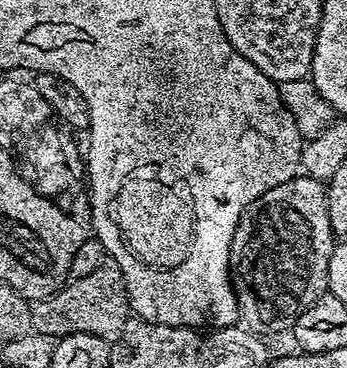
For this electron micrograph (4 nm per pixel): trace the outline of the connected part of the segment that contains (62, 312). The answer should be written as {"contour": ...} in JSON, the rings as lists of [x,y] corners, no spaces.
{"contour":[[[103,264],[82,279],[67,281],[52,296],[37,299],[30,308],[30,324],[37,333],[49,334],[55,340],[66,334],[91,334],[113,340],[120,336],[131,314],[124,270]]]}

